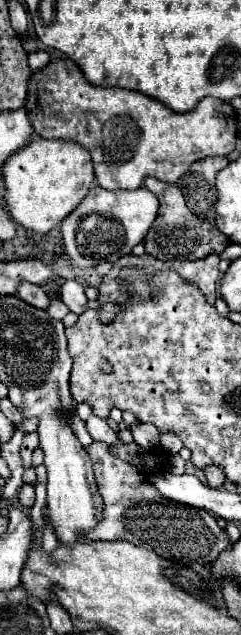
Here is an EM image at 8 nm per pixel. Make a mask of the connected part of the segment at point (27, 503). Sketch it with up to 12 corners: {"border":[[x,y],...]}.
{"border":[[22,484],[18,502],[24,508],[34,504],[34,484]]}

